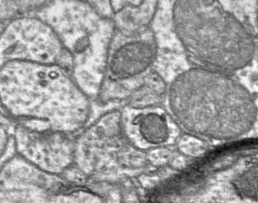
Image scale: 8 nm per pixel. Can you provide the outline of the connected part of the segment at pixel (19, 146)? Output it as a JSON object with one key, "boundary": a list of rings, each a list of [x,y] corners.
{"boundary":[[[16,126],[16,152],[41,170],[60,175],[73,165],[76,136],[77,133],[36,132]]]}

